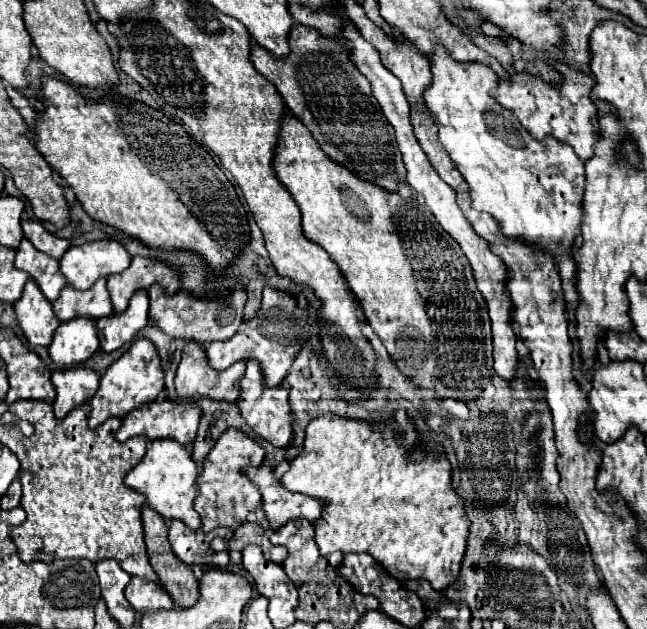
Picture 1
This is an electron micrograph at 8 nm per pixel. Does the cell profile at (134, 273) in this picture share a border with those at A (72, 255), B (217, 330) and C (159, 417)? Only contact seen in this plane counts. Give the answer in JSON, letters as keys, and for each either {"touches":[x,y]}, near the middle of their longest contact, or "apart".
{"A":{"touches":[115,273]},"B":{"touches":[164,290]},"C":"apart"}

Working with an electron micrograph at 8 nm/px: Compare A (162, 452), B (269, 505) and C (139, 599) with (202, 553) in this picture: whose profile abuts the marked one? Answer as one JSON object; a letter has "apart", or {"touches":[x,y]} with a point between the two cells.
{"A":{"touches":[184,525]},"B":"apart","C":"apart"}

